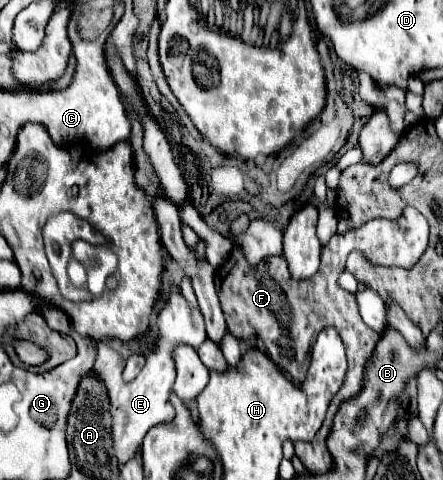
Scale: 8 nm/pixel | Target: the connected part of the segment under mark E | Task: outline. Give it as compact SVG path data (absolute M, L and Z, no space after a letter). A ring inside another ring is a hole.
M171 286L171 294L169 300L165 302L163 310L157 316L157 338L155 338L155 346L151 350L151 354L147 356L147 364L141 370L141 374L133 380L133 382L123 382L120 378L122 373L122 357L105 346L105 342L97 340L97 360L95 360L95 372L101 376L101 380L105 382L107 390L109 390L109 398L111 398L111 416L113 416L113 440L115 440L115 454L119 458L119 464L127 462L135 450L141 446L147 430L159 422L169 422L175 414L173 414L173 406L169 404L169 394L171 394L171 386L175 382L175 360L173 360L173 352L177 346L187 344L193 348L199 348L207 334L205 334L205 324L203 324L203 316L197 308L191 308L189 302L185 300L183 292L179 286Z

